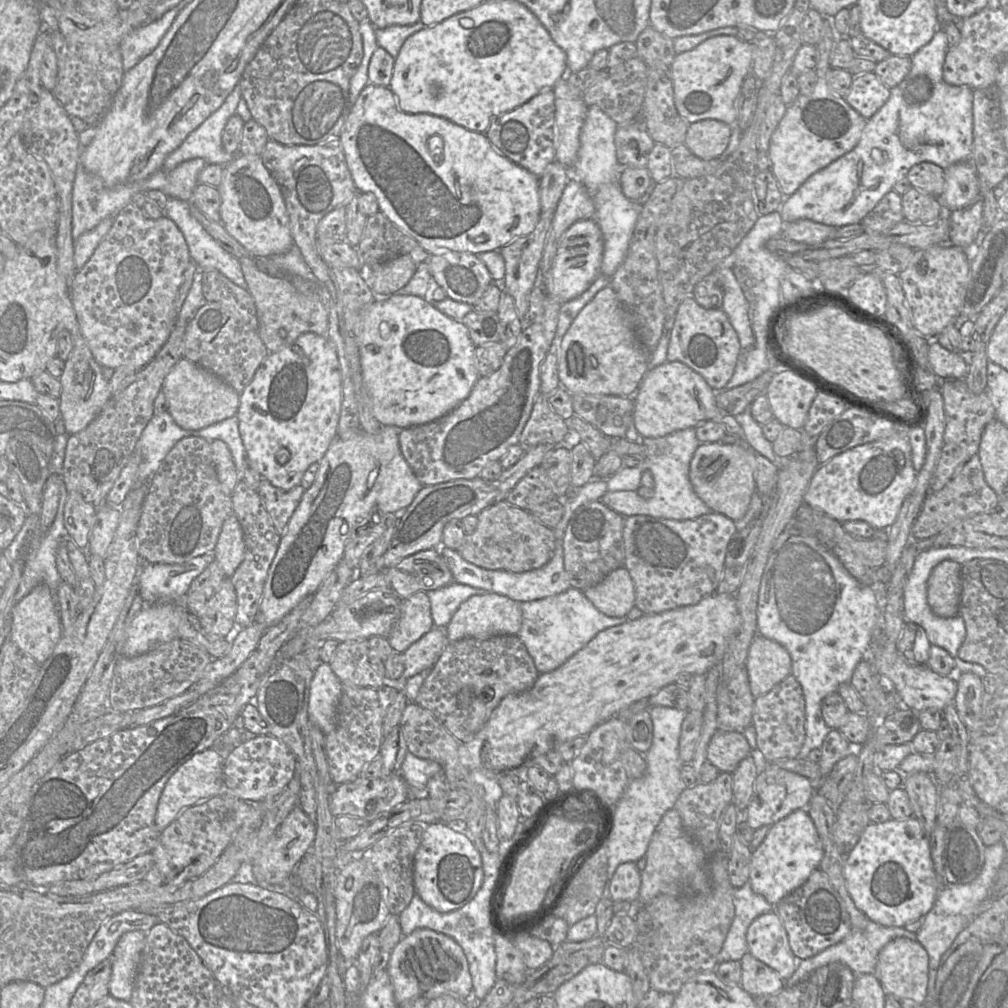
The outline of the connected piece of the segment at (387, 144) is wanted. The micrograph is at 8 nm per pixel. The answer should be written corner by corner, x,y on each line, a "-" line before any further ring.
369,82
353,103
340,133
347,167
358,192
373,193
382,212
399,230
413,238
430,255
450,251
470,252
479,255
483,252
499,250
516,238
530,234
541,216
539,178
525,168
513,163
492,146
485,133
470,131
443,117
432,114
408,114
400,110
395,95
385,86

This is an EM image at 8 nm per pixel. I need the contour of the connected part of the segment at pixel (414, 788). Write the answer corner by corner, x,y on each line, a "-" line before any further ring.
408,751
401,764
399,775
409,787
410,798
420,797
425,793
430,778
443,776
443,768
433,760
418,758

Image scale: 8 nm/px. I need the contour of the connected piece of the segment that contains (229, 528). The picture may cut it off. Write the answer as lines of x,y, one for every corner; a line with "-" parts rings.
234,513
224,521
213,550
214,558
226,577
231,577
244,559
245,544
241,525

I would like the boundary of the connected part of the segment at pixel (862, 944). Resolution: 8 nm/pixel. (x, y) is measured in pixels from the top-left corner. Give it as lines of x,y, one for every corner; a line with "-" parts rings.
868,920
867,926
864,929
851,928
847,936
840,942
827,947
812,957
800,959
799,957
795,956
794,962
796,969
792,977
785,981
786,985
791,986
801,981
807,980
814,970
833,962
842,962
846,964
851,968
856,976
862,974
873,974
875,972
877,958
880,950
889,941
898,937
906,937
911,940
915,940
916,933
910,932
909,930
907,931
904,929
904,927
887,927

